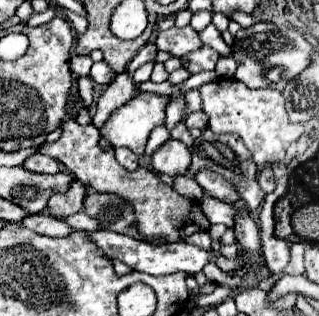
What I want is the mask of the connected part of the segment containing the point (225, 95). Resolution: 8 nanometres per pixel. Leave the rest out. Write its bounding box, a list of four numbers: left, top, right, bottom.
[199,79,303,167]

